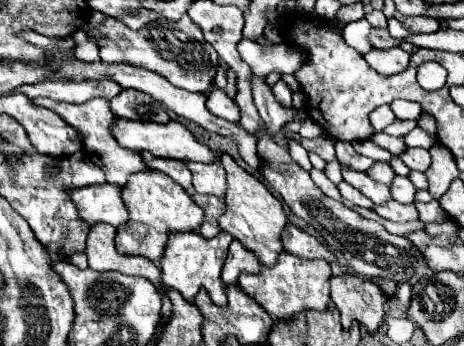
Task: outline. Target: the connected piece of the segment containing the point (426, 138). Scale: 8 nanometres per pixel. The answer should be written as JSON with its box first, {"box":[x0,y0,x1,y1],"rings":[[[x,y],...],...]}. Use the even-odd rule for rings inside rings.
{"box":[404,128,434,148],"rings":[[[414,128],[412,132],[408,132],[406,136],[404,136],[404,144],[408,146],[408,148],[414,148],[414,146],[424,146],[424,148],[432,148],[434,146],[434,138],[430,136],[430,134],[426,134],[426,132],[422,132],[420,128]]]}

